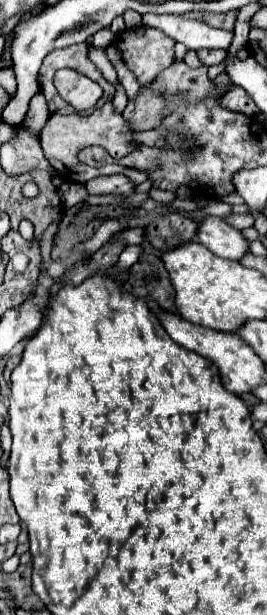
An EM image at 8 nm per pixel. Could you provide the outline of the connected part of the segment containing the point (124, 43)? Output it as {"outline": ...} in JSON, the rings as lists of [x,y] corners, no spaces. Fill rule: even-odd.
{"outline":[[[134,27],[134,29],[124,29],[116,39],[114,39],[114,47],[118,49],[118,53],[122,55],[124,65],[142,79],[154,79],[160,71],[164,71],[172,61],[174,61],[174,41],[160,33],[160,29],[154,27]]]}

